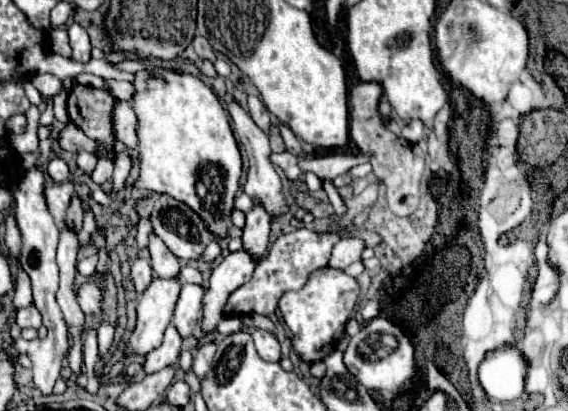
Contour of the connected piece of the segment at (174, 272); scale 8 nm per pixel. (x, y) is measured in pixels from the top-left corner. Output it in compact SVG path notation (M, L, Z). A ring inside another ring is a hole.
M150 233L148 251L150 251L150 265L156 277L180 281L180 261L168 251L162 239L158 239L154 233Z

